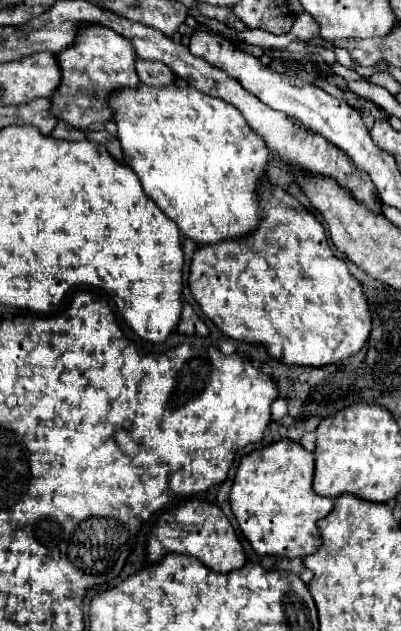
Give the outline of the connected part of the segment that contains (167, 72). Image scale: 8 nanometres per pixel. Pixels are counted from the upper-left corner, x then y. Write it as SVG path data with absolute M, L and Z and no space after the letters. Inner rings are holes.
M136 60L136 72L140 82L148 84L148 86L168 86L176 80L176 76L172 74L172 70L164 64L164 62L148 62L148 60Z

